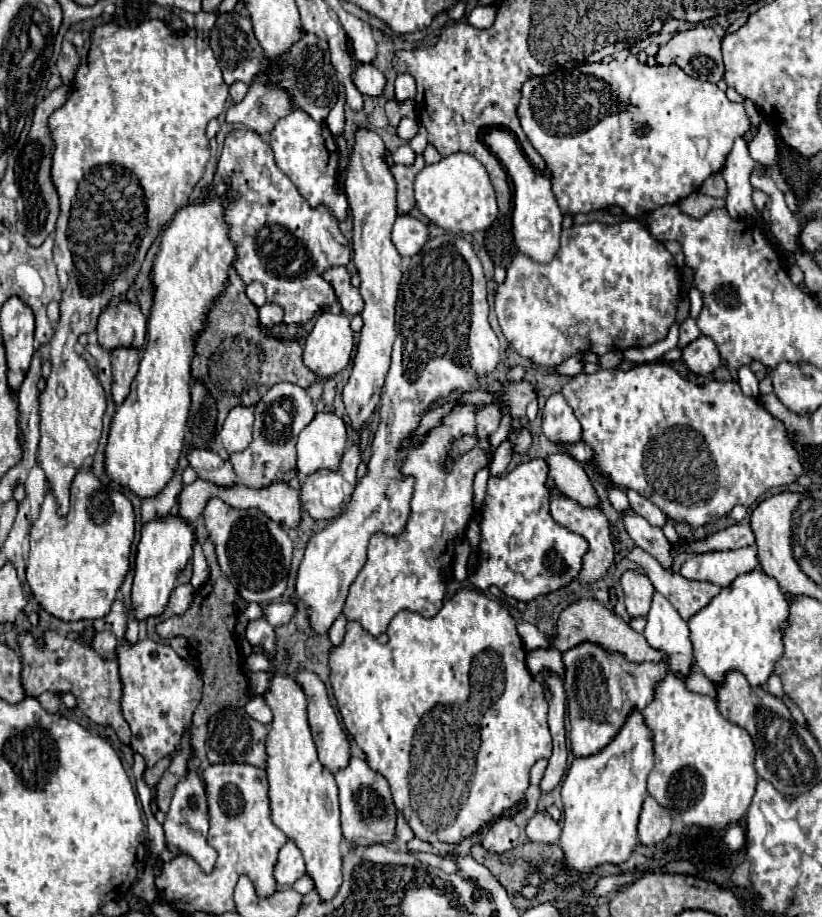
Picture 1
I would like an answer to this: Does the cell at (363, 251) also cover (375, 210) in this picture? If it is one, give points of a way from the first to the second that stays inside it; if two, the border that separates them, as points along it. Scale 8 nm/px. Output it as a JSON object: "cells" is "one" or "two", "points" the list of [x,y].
{"cells":"one","points":[[374,232]]}

